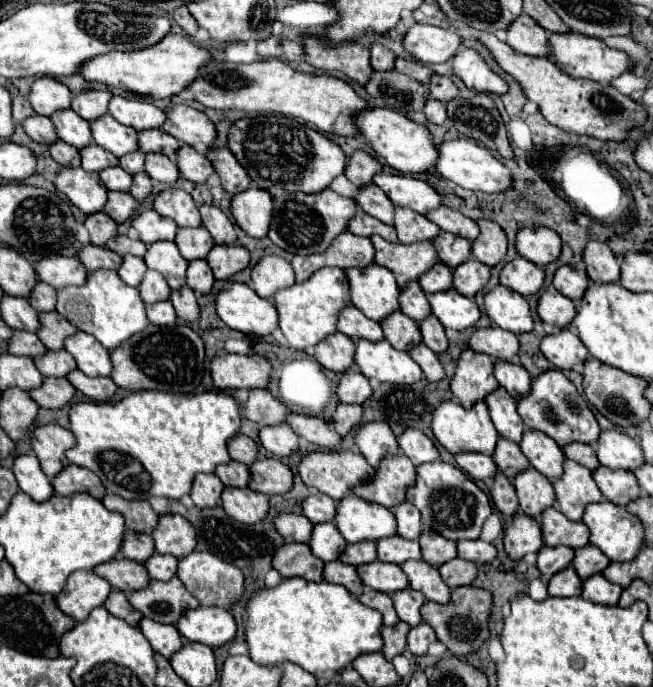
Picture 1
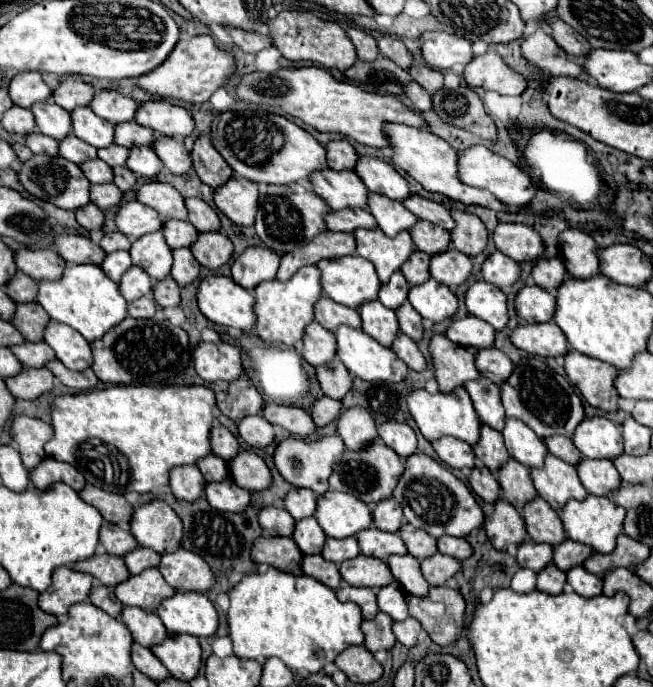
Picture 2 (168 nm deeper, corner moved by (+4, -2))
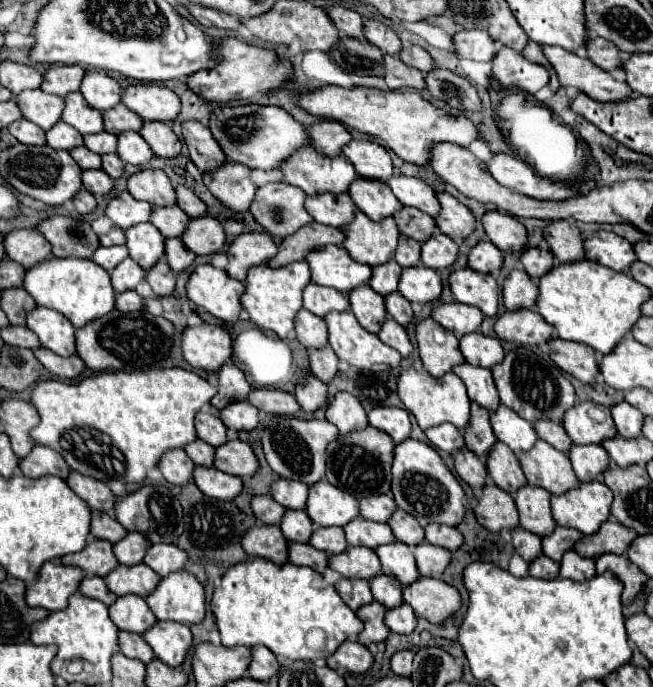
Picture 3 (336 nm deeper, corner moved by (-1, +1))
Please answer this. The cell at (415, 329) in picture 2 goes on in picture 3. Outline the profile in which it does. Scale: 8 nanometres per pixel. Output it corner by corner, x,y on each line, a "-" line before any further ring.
391,292
389,296
385,296
385,310
391,318
395,318
401,326
407,326
413,320
413,310
411,310
411,302
405,300
399,292

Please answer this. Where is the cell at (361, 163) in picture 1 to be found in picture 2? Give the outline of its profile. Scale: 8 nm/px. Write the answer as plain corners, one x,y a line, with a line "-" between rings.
330,141
326,145
326,153
328,153
328,167
330,169
334,169
334,171
356,169
358,153
348,141

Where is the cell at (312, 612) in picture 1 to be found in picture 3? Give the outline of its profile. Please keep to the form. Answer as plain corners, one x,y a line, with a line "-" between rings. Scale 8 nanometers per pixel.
251,558
231,566
211,598
211,610
223,646
267,646
275,656
313,660
331,656
341,642
361,632
363,624
341,600
337,590
323,582
313,568
291,562
273,564

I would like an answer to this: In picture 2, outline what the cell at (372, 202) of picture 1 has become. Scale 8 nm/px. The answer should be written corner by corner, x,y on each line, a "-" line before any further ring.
318,171
310,183
332,209
368,209
368,187
356,175
356,171

